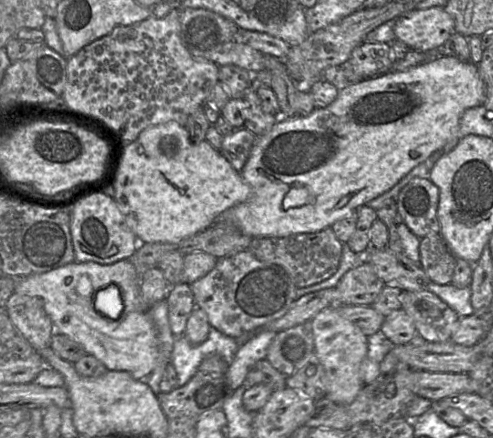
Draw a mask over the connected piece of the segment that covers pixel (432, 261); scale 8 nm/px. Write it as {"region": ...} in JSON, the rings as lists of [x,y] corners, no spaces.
{"region":[[[432,233],[420,241],[421,267],[431,282],[452,284],[457,258],[451,252],[440,233]]]}

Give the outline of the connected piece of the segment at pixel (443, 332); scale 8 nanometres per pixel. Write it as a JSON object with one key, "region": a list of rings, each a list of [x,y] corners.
{"region":[[[428,290],[402,291],[400,302],[414,321],[418,336],[428,342],[451,341],[461,317],[437,295]]]}

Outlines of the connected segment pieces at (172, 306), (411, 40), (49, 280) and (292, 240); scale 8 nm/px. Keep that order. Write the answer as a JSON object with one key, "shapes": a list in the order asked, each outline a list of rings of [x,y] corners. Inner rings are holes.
{"shapes":[[[[179,283],[172,285],[167,295],[168,319],[171,331],[181,336],[191,312],[195,308],[195,299],[190,285]]],[[[441,6],[414,9],[394,20],[396,40],[419,52],[439,54],[439,49],[453,33],[456,33],[455,21]]],[[[123,259],[112,264],[75,261],[45,273],[15,278],[14,292],[41,299],[45,312],[50,317],[57,333],[79,343],[86,354],[100,360],[108,371],[127,371],[135,380],[145,380],[157,366],[160,345],[157,329],[149,316],[151,306],[144,301],[141,295],[141,277],[129,259]],[[111,284],[119,288],[123,301],[123,311],[116,320],[103,316],[94,307],[97,292]]],[[[331,227],[314,233],[294,234],[287,237],[253,238],[248,251],[258,260],[282,267],[297,288],[309,287],[323,282],[338,270],[343,243]]]]}

